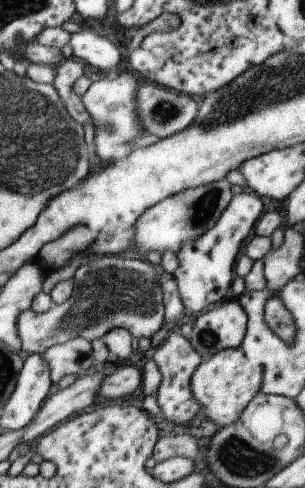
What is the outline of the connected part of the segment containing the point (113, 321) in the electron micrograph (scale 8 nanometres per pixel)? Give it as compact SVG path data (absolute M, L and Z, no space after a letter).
M92 254L92 257L80 265L74 272L74 290L72 296L59 305L53 305L42 314L31 308L20 312L16 330L20 336L21 349L28 354L42 354L48 348L64 344L76 337L93 341L101 339L112 328L126 328L134 338L151 338L164 324L165 306L162 298L162 288L158 282L160 274L150 261L135 255Z

